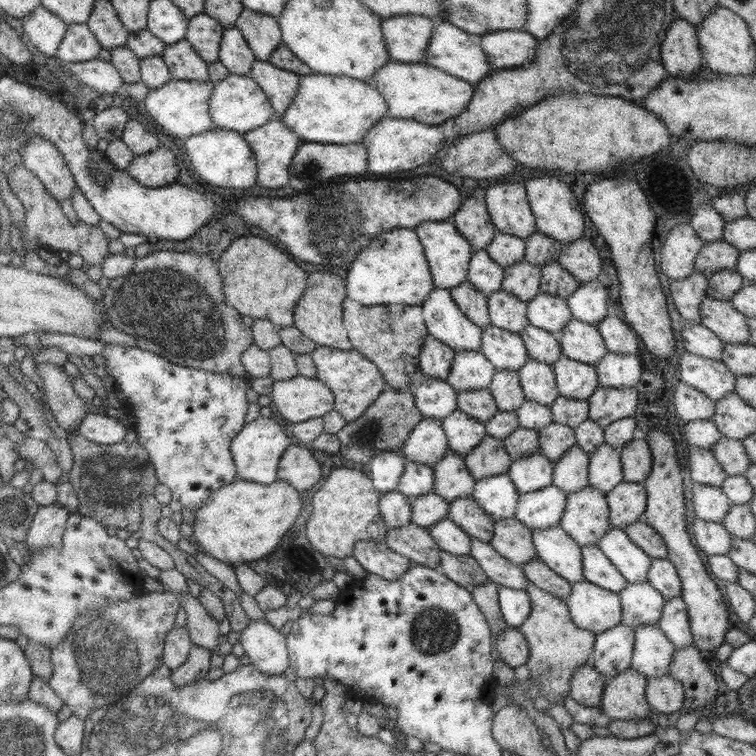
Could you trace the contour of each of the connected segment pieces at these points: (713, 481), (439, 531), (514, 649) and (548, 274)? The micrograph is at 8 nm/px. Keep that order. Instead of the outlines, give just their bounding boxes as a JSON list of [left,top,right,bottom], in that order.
[[690,446,726,487],[429,517,472,555],[496,628,530,669],[540,262,581,300]]

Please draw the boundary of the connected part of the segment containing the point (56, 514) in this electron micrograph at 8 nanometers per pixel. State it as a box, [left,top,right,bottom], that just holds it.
[26,503,71,550]

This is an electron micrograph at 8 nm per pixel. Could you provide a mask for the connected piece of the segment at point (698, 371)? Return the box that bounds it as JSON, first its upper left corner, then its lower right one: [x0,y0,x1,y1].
[678,352,737,402]

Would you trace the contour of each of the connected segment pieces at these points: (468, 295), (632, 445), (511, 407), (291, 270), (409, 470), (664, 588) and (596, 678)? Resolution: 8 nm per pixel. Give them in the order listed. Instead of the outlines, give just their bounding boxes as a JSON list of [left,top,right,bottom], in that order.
[[451,279,491,327],[621,439,653,482],[489,371,526,412],[218,236,308,327],[397,460,434,499],[648,558,682,599],[569,660,608,708]]

